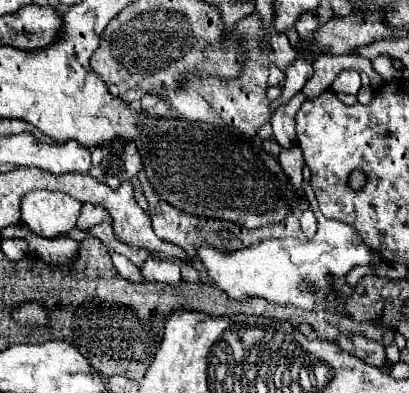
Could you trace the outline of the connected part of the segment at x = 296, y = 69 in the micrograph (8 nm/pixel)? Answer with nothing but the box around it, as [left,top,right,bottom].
[271,60,313,115]

